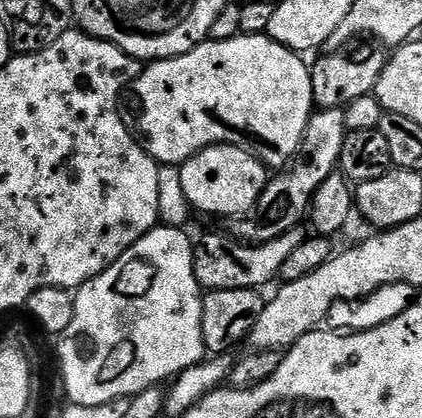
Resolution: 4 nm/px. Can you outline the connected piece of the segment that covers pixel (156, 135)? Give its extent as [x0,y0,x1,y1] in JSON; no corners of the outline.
[132,34,315,169]

